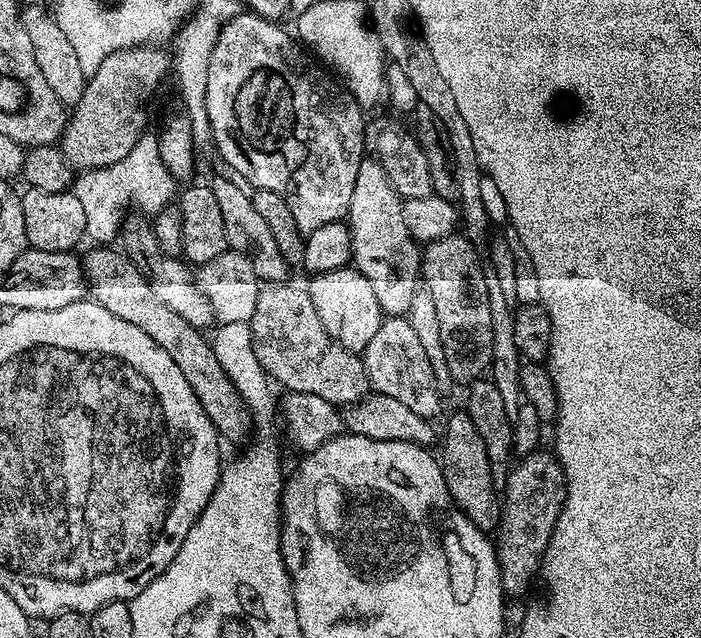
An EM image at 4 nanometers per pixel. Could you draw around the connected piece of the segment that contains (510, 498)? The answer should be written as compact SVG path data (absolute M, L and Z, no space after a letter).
M534 451L523 457L509 471L508 480L502 486L502 507L498 525L500 537L495 537L494 540L505 597L522 595L527 590L532 575L535 572L537 575L563 505L564 472L551 451Z

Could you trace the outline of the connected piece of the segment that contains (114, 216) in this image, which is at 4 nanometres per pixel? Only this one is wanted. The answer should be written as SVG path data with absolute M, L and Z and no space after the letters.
M151 134L140 136L130 154L122 158L122 162L114 162L108 168L81 171L75 177L74 191L78 202L82 202L82 210L86 210L87 239L92 239L92 242L112 242L115 236L117 239L126 219L124 207L127 204L148 212L144 214L155 214L159 208L173 203L178 192L175 183L177 181L171 170L162 162L158 139Z

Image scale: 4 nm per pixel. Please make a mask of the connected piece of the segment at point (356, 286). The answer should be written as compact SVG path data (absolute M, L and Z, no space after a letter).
M339 268L329 272L313 275L306 290L310 294L310 302L314 302L314 310L318 310L318 318L330 334L334 342L338 342L346 350L357 354L363 353L366 346L370 346L370 338L378 334L378 326L382 313L378 306L378 298L374 295L374 288L370 282L355 268Z

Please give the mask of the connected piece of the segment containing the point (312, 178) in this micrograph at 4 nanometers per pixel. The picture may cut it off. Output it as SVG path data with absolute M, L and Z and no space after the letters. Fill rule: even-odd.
M242 10L222 26L221 33L215 36L210 44L212 53L206 78L206 114L210 122L211 143L214 148L216 144L221 158L226 163L232 164L233 170L237 172L235 175L241 181L249 180L253 189L274 190L274 194L278 194L282 198L282 202L286 202L286 206L290 206L290 214L294 214L294 222L298 226L298 230L304 237L307 237L314 230L318 230L330 222L343 221L348 215L350 197L354 195L354 182L358 179L358 166L366 158L364 147L366 112L343 84L333 79L319 63L314 62L313 57L291 35L288 37L280 27L279 23L262 18L251 10ZM228 116L241 116L244 120L228 120ZM236 131L244 132L244 136L236 136Z

